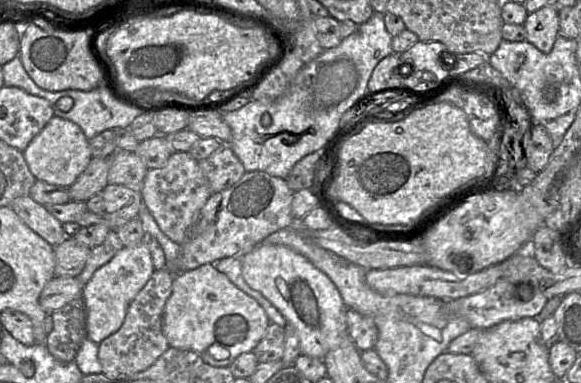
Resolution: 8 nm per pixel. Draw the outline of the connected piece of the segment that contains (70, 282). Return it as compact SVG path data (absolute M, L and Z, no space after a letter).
M54 276L42 290L39 303L52 313L82 295L84 285L77 277Z

